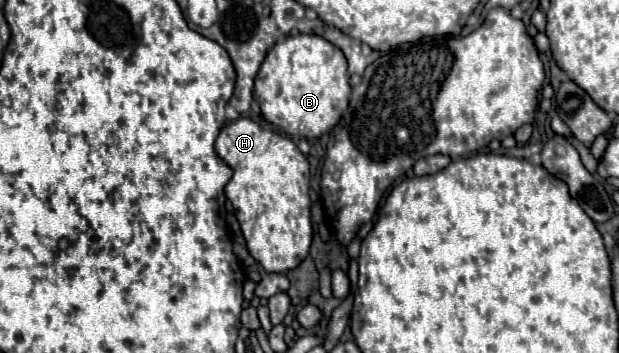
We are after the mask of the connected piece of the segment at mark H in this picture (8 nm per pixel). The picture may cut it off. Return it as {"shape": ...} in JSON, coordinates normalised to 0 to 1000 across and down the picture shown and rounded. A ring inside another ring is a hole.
{"shape":[[[389,329],[380,346],[367,346],[347,402],[351,442],[376,482],[376,504],[363,527],[363,555],[373,567],[380,589],[380,612],[389,635],[389,657],[399,686],[402,720],[422,748],[428,771],[447,771],[457,776],[464,765],[473,765],[483,754],[502,697],[506,646],[502,646],[502,567],[499,567],[499,459],[486,436],[477,402],[470,402],[467,385],[444,374],[444,368],[425,368],[418,351],[412,351],[405,334]]]}

